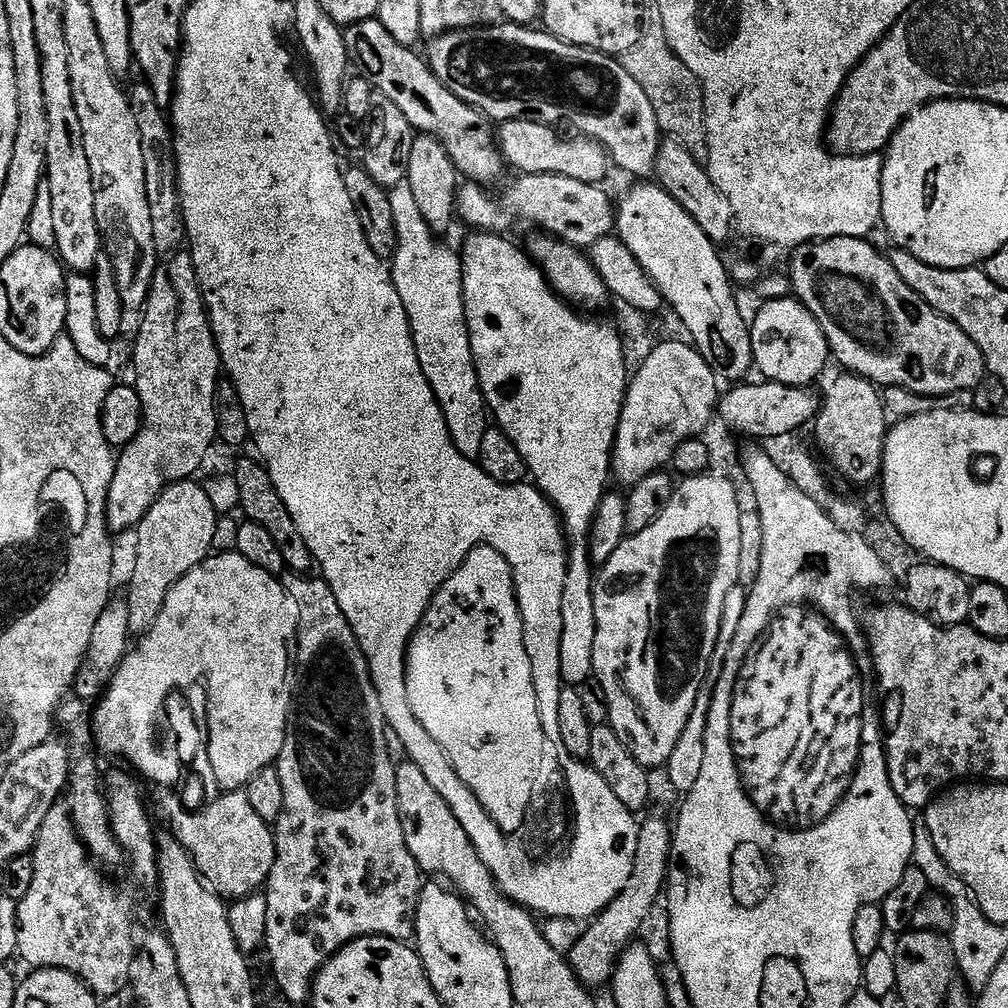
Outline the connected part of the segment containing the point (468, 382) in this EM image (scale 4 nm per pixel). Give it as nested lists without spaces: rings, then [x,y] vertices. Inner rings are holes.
[[[406,182],[391,189],[390,208],[394,210],[397,247],[390,271],[408,311],[408,321],[412,323],[416,353],[433,392],[456,390],[456,429],[452,431],[452,441],[466,459],[476,460],[482,450],[482,438],[490,426],[490,420],[486,415],[480,379],[476,376],[476,363],[464,313],[464,266],[461,253],[457,249],[455,252],[447,248],[430,230],[414,198],[414,190],[410,190]]]

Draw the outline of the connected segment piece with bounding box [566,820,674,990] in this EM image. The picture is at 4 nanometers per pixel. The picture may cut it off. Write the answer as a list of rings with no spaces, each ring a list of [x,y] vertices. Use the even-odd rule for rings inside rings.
[[[648,820],[640,824],[640,833],[638,834],[638,854],[634,858],[634,870],[630,874],[630,882],[626,882],[626,890],[614,898],[607,908],[595,917],[587,925],[588,928],[572,944],[572,949],[567,949],[566,959],[572,965],[576,972],[576,977],[584,983],[589,989],[596,990],[599,984],[607,985],[614,973],[616,973],[616,964],[620,961],[620,956],[628,948],[628,945],[637,939],[640,927],[652,916],[652,911],[656,908],[656,903],[661,903],[662,893],[666,888],[668,879],[668,857],[672,854],[672,837],[674,828],[671,823],[664,820]]]

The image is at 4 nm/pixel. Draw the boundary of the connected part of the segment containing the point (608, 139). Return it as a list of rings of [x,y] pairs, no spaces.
[[[501,22],[487,28],[469,28],[437,37],[426,51],[428,65],[455,96],[462,98],[472,108],[484,113],[496,122],[529,120],[538,124],[561,126],[573,124],[581,137],[604,147],[611,163],[636,178],[652,178],[656,175],[656,163],[662,143],[662,129],[658,114],[646,98],[646,90],[630,78],[623,63],[617,57],[607,56],[582,46],[567,44],[552,36],[547,30]]]

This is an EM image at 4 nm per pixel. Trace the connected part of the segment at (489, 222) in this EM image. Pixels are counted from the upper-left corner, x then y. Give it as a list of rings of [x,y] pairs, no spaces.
[[[542,174],[541,176],[521,175],[501,196],[491,196],[491,191],[485,190],[481,185],[471,182],[465,183],[459,189],[456,197],[456,210],[461,221],[464,220],[480,234],[508,234],[511,228],[519,224],[541,224],[545,233],[559,238],[574,248],[588,250],[598,243],[600,239],[606,239],[613,235],[616,227],[617,209],[614,200],[611,200],[600,184],[587,184],[578,182],[578,178],[566,178],[558,174]]]

